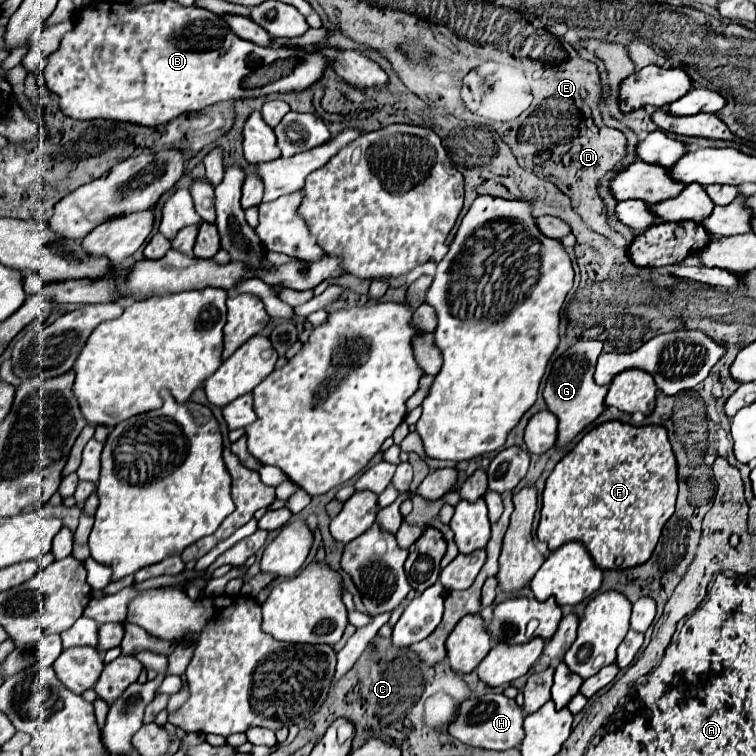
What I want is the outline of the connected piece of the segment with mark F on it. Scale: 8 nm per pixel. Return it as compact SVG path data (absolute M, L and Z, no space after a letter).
M604 422L592 428L584 438L556 464L546 480L542 494L542 516L538 524L538 540L556 550L564 542L582 542L600 568L614 568L618 556L624 558L622 568L642 564L650 558L666 520L674 514L678 494L678 462L674 458L668 432L664 426L630 426L624 422Z

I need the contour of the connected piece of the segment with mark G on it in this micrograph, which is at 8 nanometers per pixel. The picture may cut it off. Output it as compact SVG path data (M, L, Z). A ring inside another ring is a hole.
M582 340L570 346L552 366L552 372L544 388L544 400L548 410L558 418L558 440L554 444L554 450L566 448L576 438L576 434L582 432L588 424L592 424L604 410L604 396L608 388L598 386L592 378L600 354L602 354L600 340Z

